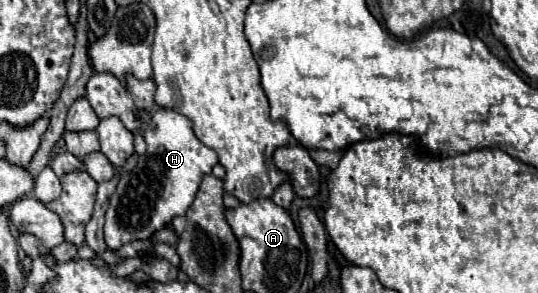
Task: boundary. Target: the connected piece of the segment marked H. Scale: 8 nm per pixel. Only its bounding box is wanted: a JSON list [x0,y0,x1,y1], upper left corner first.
[105,107,219,249]

